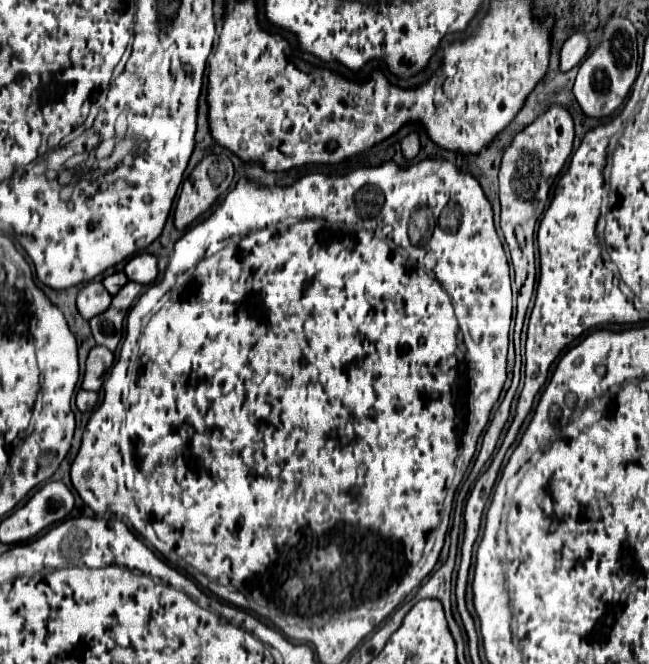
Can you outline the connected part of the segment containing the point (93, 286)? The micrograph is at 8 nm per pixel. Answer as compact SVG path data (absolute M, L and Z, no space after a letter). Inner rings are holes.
M91 281L89 285L85 285L79 295L77 295L77 309L85 319L93 319L95 315L105 313L105 309L109 309L111 305L111 295L109 291L103 287L103 283L99 281Z

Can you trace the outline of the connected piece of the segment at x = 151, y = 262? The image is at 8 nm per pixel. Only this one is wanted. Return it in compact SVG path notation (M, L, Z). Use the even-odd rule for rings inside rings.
M141 253L133 259L127 261L125 265L125 275L129 277L129 281L141 283L141 285L149 285L157 279L159 269L157 269L157 257L149 255L149 253Z

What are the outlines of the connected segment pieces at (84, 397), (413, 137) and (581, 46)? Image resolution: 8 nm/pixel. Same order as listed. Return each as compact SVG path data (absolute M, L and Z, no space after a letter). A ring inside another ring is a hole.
M79 391L77 393L77 399L75 399L75 403L77 403L77 409L79 411L91 411L95 405L97 405L97 399L99 399L99 395L97 393L91 393L91 391Z
M411 133L401 141L401 151L403 151L405 161L411 161L419 153L419 137L417 137L417 133Z
M573 33L561 49L561 71L569 71L581 63L591 45L589 33Z

